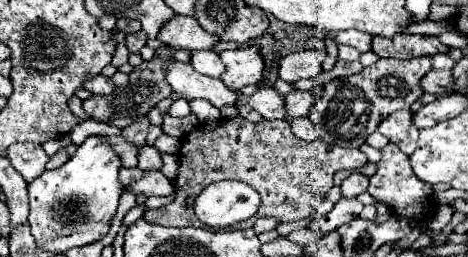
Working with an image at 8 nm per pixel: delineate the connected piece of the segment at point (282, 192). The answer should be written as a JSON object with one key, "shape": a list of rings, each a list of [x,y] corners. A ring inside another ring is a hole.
{"shape":[[[241,116],[199,124],[183,138],[177,158],[179,170],[173,180],[173,200],[167,206],[147,210],[143,214],[147,222],[161,226],[203,226],[195,216],[193,202],[205,186],[227,178],[251,184],[261,194],[259,212],[253,216],[251,224],[247,220],[241,222],[239,228],[253,226],[261,216],[275,216],[279,222],[303,220],[315,212],[315,206],[333,188],[333,176],[337,170],[353,170],[367,162],[361,150],[341,148],[327,144],[325,140],[307,142],[297,138],[287,120],[263,120],[253,124]]]}

